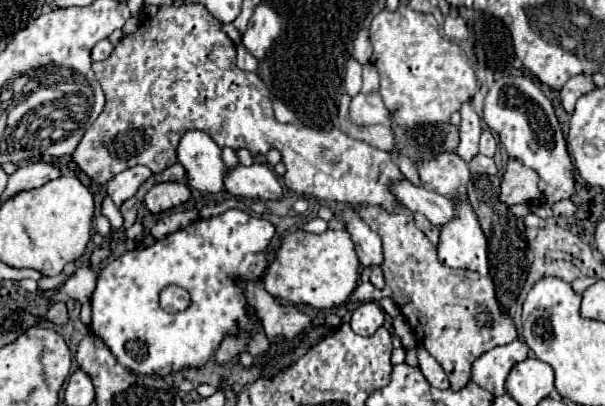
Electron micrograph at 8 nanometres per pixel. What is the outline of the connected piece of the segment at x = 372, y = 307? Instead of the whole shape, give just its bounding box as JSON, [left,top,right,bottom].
[350,301,384,335]

